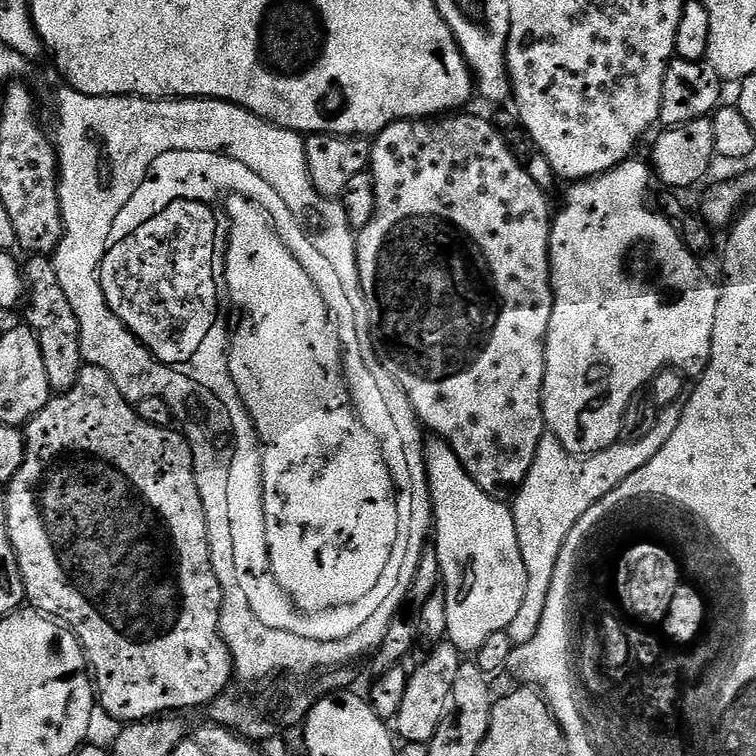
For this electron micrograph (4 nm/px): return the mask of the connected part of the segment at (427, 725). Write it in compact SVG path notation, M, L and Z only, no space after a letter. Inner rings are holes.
M441 642L429 652L432 653L416 669L411 669L406 694L402 698L402 710L398 710L394 721L395 735L409 744L428 745L434 738L434 730L438 730L438 722L442 722L442 714L446 714L446 702L462 663L462 654L451 642Z

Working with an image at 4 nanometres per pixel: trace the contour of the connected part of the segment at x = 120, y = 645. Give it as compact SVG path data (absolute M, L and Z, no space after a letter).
M85 363L78 374L78 382L70 390L53 395L38 414L34 414L23 429L24 461L18 466L12 481L6 485L6 526L12 552L22 574L27 603L37 612L55 618L71 628L84 647L91 671L99 707L119 722L143 722L161 714L176 714L179 708L200 708L225 695L228 683L233 683L232 655L220 636L220 611L224 605L224 591L212 569L212 555L208 545L208 523L204 517L202 498L194 474L192 447L179 431L150 426L138 418L135 407L120 393L118 386L102 370L102 366Z

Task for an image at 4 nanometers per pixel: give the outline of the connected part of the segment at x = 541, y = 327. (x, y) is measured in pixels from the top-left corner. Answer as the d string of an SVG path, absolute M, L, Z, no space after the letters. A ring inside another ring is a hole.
M448 114L443 118L422 120L399 120L382 130L372 140L372 163L370 171L374 182L374 218L356 236L358 278L361 280L361 294L366 302L363 319L368 323L367 339L382 366L402 386L406 398L416 411L416 419L445 440L458 454L458 462L478 482L486 494L496 500L507 501L515 497L522 486L534 454L546 435L544 407L541 394L544 393L544 347L552 313L552 271L548 265L548 247L553 213L548 212L548 200L536 180L520 165L520 160L508 149L500 132L488 120L480 116Z

